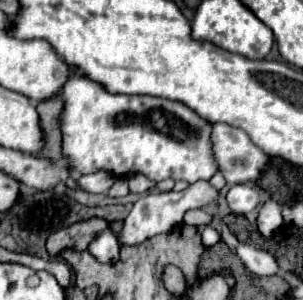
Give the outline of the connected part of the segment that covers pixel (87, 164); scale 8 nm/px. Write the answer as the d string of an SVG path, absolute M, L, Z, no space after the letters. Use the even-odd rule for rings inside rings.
M74 72L62 88L64 108L58 116L62 132L62 156L70 162L74 174L92 174L92 172L110 172L116 178L130 178L134 174L144 174L146 178L160 182L166 178L172 180L210 180L218 170L212 150L210 150L210 122L200 118L182 102L156 98L156 96L126 96L126 94L108 94L100 84L84 78Z

